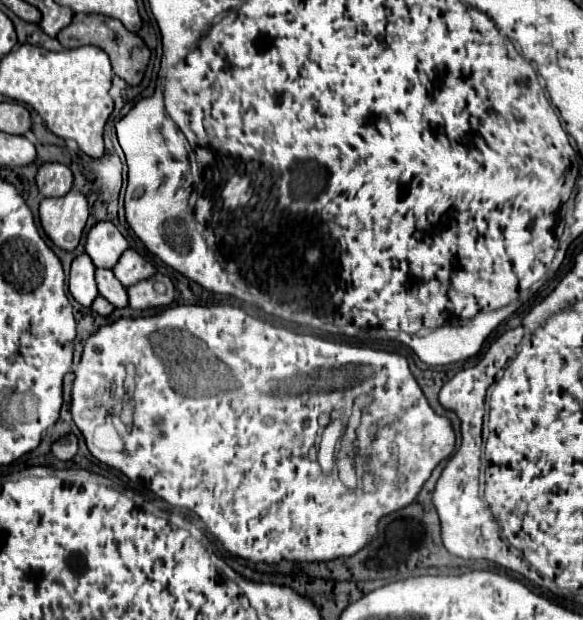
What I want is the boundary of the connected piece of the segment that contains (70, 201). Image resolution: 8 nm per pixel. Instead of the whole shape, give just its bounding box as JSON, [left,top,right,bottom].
[38,188,88,250]

